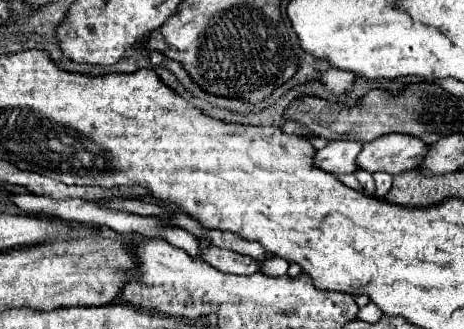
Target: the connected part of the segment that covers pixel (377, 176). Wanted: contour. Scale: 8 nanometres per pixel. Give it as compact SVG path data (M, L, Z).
M377 171L377 173L373 173L373 179L375 179L375 185L377 185L377 195L385 197L387 189L391 187L391 175L387 175L383 171Z

